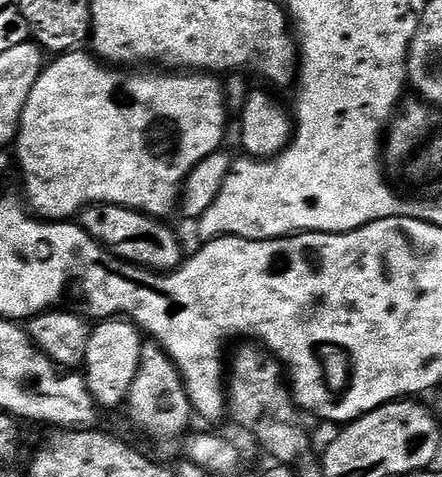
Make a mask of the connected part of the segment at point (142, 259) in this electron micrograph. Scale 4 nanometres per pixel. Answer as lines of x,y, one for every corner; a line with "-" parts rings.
87,206
78,215
78,224
94,241
103,244
123,262
133,262
146,270
167,272
175,270
182,261
180,242
170,227
163,221
149,218
124,206

